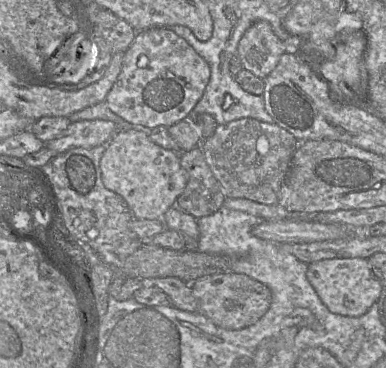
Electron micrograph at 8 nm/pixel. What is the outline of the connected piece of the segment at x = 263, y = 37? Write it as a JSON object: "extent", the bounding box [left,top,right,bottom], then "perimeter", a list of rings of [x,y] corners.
{"extent":[237,20,289,79],"perimeter":[[[264,20],[253,23],[243,34],[237,46],[243,68],[255,76],[265,79],[279,63],[281,56],[289,50]]]}

